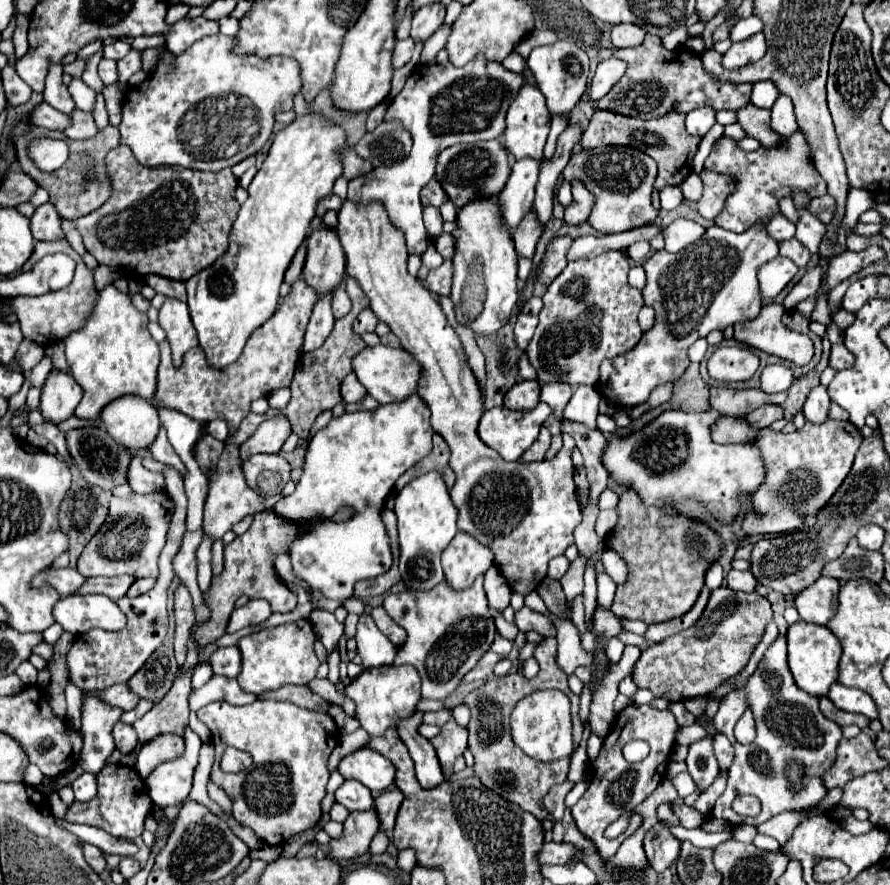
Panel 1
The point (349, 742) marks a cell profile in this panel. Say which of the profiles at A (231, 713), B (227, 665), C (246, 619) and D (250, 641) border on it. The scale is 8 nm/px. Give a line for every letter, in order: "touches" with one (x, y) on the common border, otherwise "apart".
A: touches (330, 754)
B: apart
C: apart
D: apart

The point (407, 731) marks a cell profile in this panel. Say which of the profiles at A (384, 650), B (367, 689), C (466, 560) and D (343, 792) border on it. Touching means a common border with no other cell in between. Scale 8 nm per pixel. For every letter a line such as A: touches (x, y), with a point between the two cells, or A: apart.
A: apart
B: touches (404, 720)
C: apart
D: apart

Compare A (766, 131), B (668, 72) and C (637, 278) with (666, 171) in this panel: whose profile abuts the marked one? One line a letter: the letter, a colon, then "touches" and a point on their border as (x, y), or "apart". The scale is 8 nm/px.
A: apart
B: touches (640, 117)
C: apart

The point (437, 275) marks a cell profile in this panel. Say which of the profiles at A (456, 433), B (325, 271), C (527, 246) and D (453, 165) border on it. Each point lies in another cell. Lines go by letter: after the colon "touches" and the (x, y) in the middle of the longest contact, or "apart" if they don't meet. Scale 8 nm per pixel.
A: touches (428, 289)
B: apart
C: apart
D: apart

